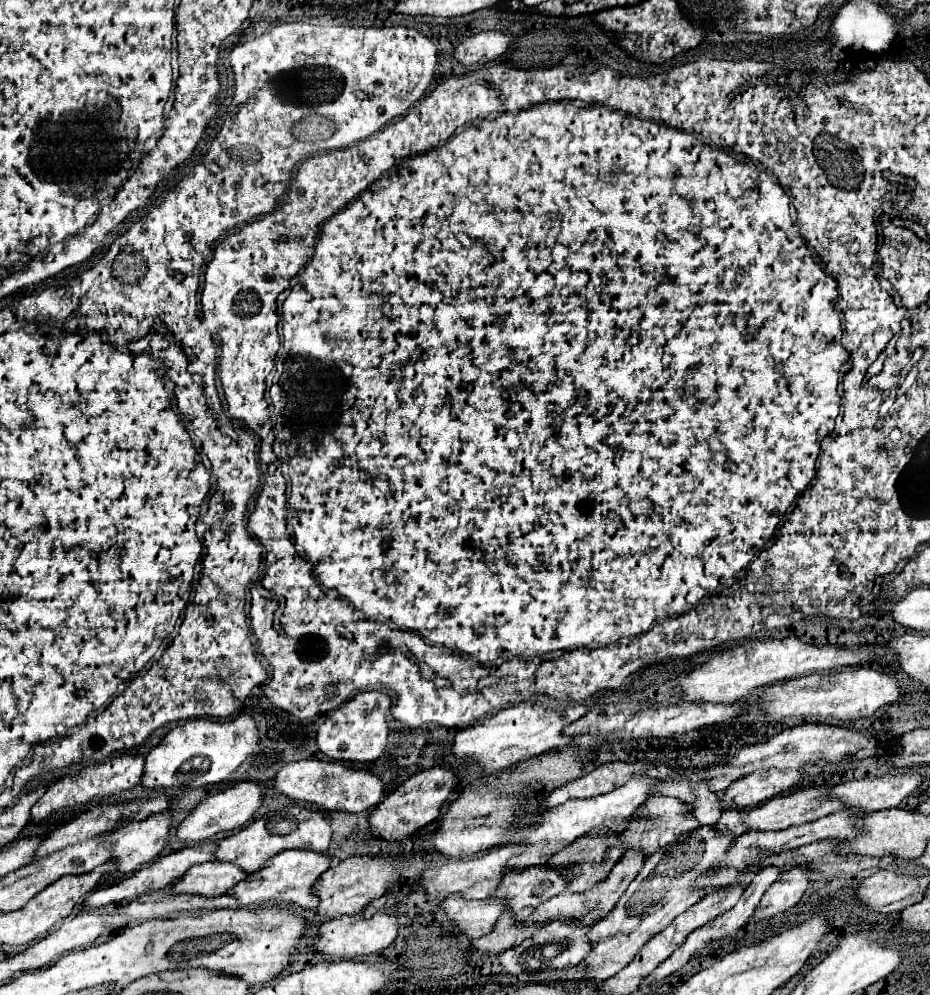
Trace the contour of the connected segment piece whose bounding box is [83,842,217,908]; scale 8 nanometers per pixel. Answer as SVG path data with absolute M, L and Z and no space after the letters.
M203 842L203 844L197 844L197 846L183 848L183 850L175 852L175 854L163 856L163 858L159 858L157 862L143 866L141 870L133 872L131 876L127 876L127 878L123 878L123 880L119 880L119 882L115 882L115 884L99 886L95 892L91 892L91 894L83 900L83 906L85 906L85 908L103 908L103 906L109 906L109 904L119 904L119 902L125 900L125 898L137 898L137 896L141 896L141 894L167 888L169 884L177 882L191 866L213 860L213 850L215 850L215 848L217 848L217 844L207 844L207 842Z

